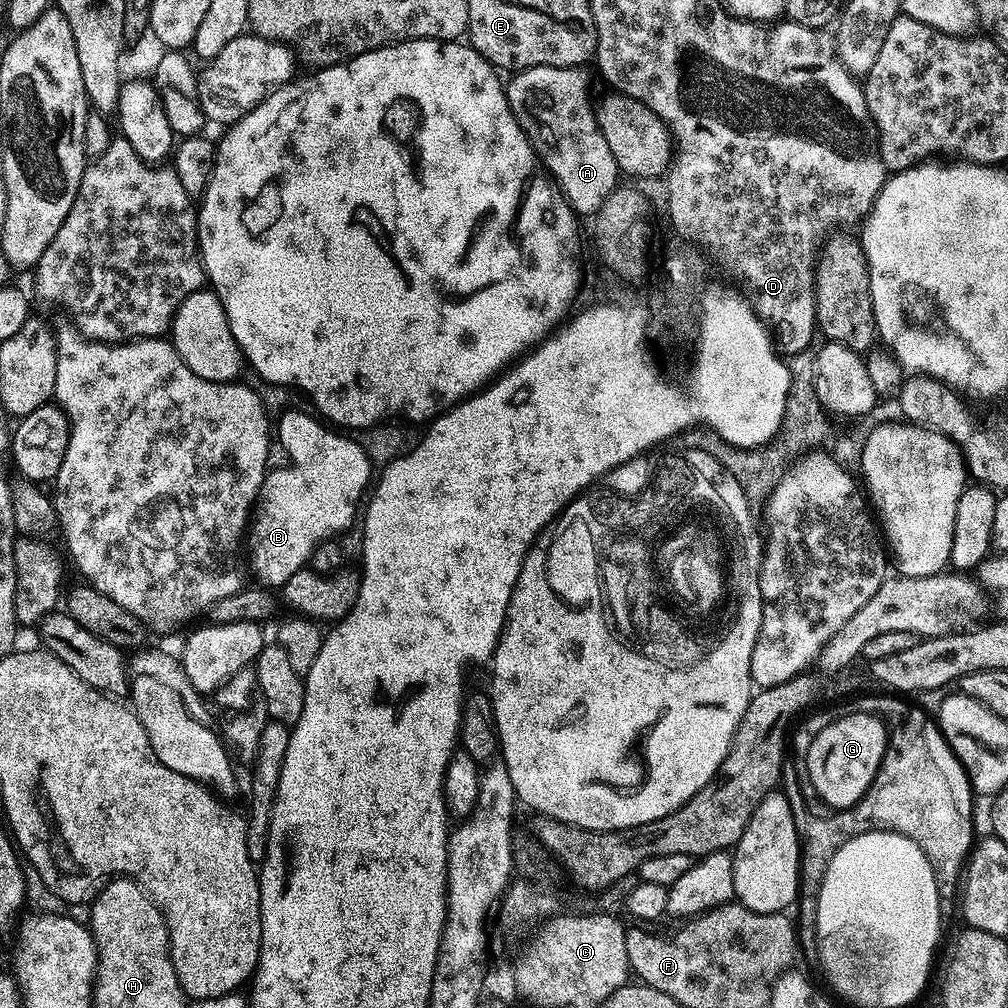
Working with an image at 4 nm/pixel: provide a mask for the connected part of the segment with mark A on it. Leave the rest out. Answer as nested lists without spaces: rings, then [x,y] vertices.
[[[539,64],[533,68],[526,69],[524,72],[515,73],[515,75],[511,77],[512,81],[507,81],[506,91],[508,93],[508,105],[516,116],[516,121],[520,123],[522,130],[528,135],[528,140],[533,148],[535,148],[536,155],[540,157],[541,164],[543,164],[545,169],[550,173],[552,179],[559,184],[560,191],[567,196],[569,206],[578,214],[584,214],[584,212],[595,214],[599,208],[603,206],[604,200],[617,189],[618,181],[616,181],[616,176],[618,177],[618,169],[614,162],[614,154],[610,154],[610,146],[606,142],[606,138],[602,138],[602,134],[600,133],[600,126],[596,120],[597,109],[594,107],[594,100],[592,104],[592,92],[588,89],[588,76],[584,71],[585,69],[580,66],[575,68],[559,68],[558,66],[542,66]]]

